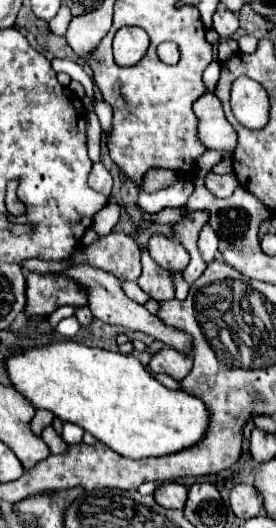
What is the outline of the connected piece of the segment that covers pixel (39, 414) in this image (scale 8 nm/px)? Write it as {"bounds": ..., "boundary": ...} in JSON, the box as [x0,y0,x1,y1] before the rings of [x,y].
{"bounds":[30,410,54,437],"boundary":[[[36,410],[36,414],[33,421],[30,423],[32,431],[39,437],[41,437],[42,430],[46,428],[46,426],[51,425],[53,421],[54,415],[47,410]]]}

